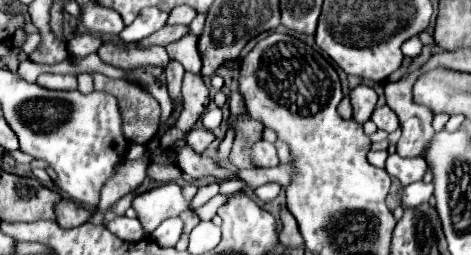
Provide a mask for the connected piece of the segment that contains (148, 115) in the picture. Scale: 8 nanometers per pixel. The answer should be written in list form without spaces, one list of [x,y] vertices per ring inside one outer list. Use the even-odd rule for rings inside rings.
[[[92,72],[94,88],[112,92],[120,98],[120,108],[124,116],[124,134],[130,142],[148,144],[158,132],[160,120],[160,104],[144,92],[140,86],[126,80],[112,80],[104,74]]]

